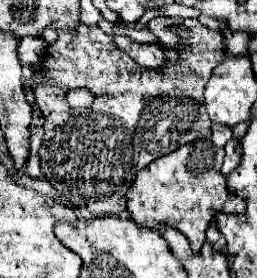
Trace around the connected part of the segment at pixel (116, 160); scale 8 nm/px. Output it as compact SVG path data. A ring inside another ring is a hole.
M157 18L149 22L149 28L163 38L173 50L179 54L179 64L167 62L159 72L139 68L131 56L117 50L111 36L107 36L99 26L85 26L79 24L77 36L69 36L67 32L59 32L59 40L47 48L47 56L43 60L41 72L37 76L45 80L45 84L35 86L35 100L43 114L43 142L39 148L41 158L41 172L43 178L47 178L53 188L57 190L59 204L65 204L69 208L87 208L91 216L119 216L125 210L127 190L133 184L139 170L143 170L153 160L177 150L183 144L189 144L193 140L207 140L211 138L211 120L207 116L207 110L203 108L203 90L205 84L225 54L223 54L223 40L217 38L217 32L205 30L205 44L191 44L181 46L179 42L173 42L175 36L171 36L165 28L181 24L179 20L169 18ZM85 88L95 96L95 104L91 108L75 110L71 108L63 98L67 90Z

